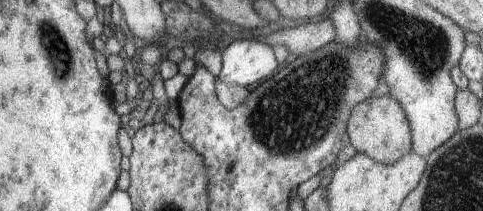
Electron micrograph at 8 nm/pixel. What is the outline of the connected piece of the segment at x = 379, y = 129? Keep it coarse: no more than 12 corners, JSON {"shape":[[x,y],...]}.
{"shape":[[391,95],[351,109],[357,153],[390,165],[411,152],[403,108]]}

